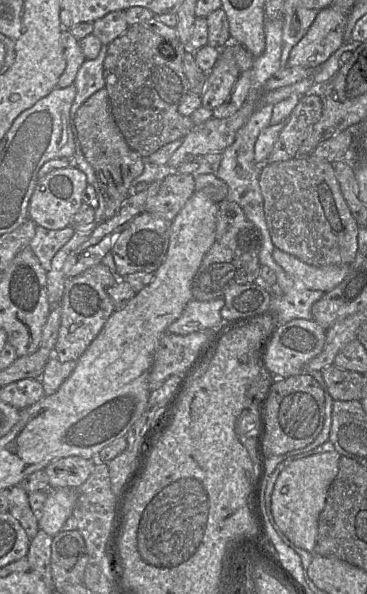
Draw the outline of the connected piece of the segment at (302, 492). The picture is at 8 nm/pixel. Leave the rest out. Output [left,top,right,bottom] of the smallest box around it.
[271,451,341,551]

